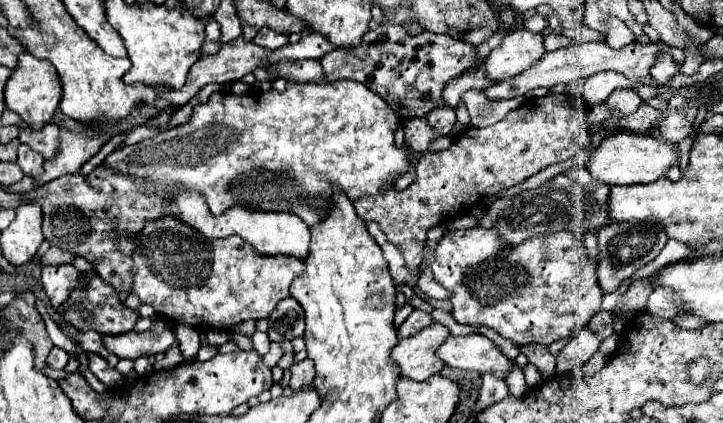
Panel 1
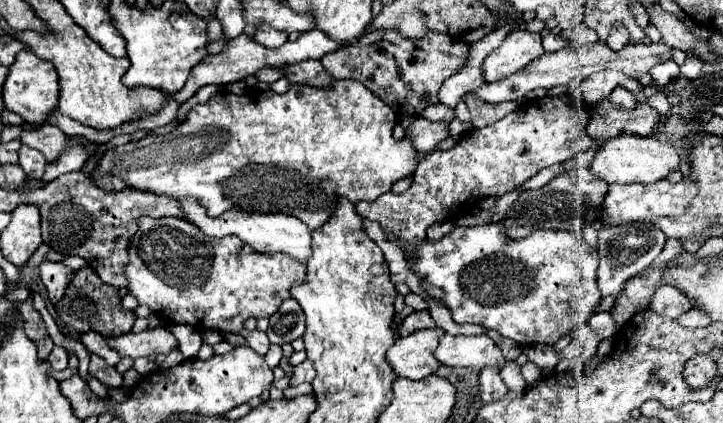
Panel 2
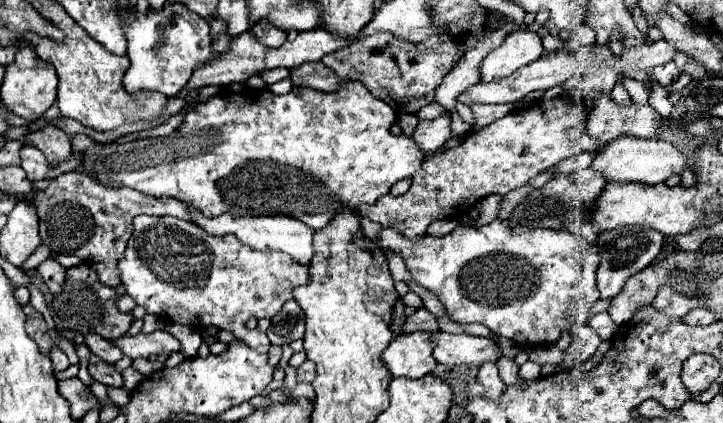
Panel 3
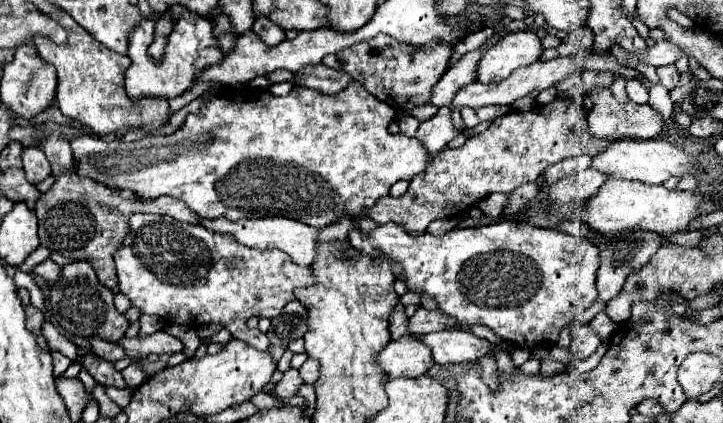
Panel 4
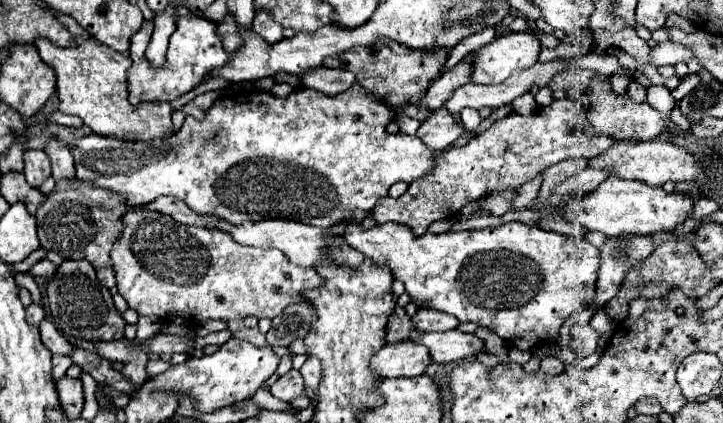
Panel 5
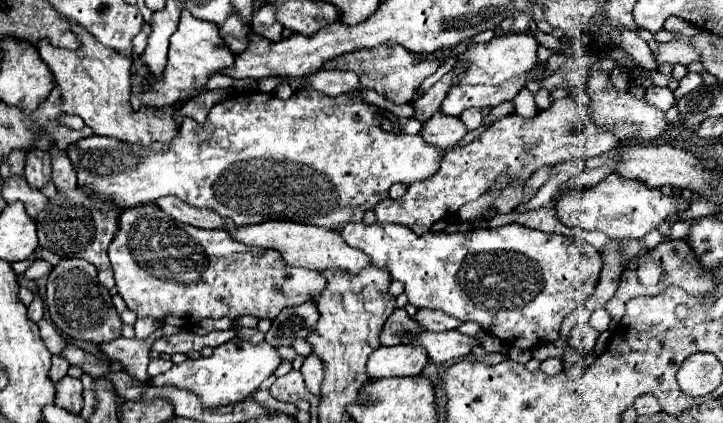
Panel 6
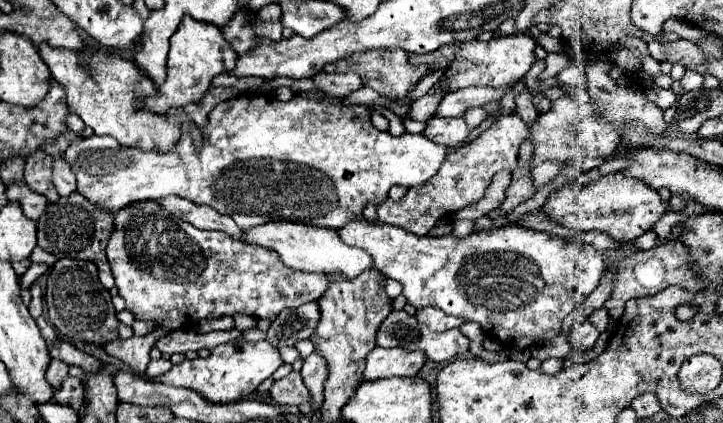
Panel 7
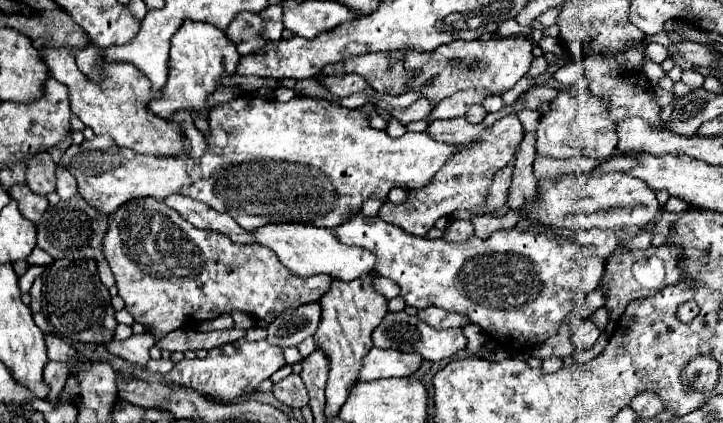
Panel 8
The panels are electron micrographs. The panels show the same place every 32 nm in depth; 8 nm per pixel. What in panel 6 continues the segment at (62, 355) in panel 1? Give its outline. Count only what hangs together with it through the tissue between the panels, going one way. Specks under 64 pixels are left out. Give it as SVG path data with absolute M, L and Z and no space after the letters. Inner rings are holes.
M52 356L52 368L50 368L50 378L52 382L58 382L60 378L66 376L66 370L70 368L70 362L62 356Z

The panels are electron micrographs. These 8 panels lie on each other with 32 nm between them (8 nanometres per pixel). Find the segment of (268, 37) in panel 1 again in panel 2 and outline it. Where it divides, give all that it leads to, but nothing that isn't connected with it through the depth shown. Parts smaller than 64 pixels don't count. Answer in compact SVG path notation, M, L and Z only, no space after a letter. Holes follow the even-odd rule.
M260 26L260 28L256 30L254 40L260 42L262 46L278 48L278 46L282 46L282 44L288 40L288 34L282 34L282 32L278 32L278 30L272 30L272 26Z

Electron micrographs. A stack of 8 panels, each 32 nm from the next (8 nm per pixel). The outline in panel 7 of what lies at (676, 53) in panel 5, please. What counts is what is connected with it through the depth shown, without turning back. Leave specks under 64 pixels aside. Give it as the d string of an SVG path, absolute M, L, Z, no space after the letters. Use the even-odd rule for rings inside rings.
M676 40L676 42L666 42L662 44L664 50L664 60L676 64L682 62L684 66L692 66L692 64L706 64L704 52L688 40Z

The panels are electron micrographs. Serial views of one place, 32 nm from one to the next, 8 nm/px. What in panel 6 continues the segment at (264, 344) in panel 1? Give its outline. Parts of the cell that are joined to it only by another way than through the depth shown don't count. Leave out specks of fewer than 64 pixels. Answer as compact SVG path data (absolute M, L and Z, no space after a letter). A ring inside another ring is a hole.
M150 204L126 208L124 212L120 212L118 222L120 230L112 240L108 254L118 294L124 298L128 308L138 314L138 318L150 316L172 326L192 326L206 318L230 318L232 330L238 338L258 344L264 342L264 334L260 330L238 326L236 320L240 316L250 314L256 318L276 318L280 310L312 300L310 294L320 292L326 286L326 278L320 272L286 264L278 250L264 250L240 244L226 230L202 230L182 224Z

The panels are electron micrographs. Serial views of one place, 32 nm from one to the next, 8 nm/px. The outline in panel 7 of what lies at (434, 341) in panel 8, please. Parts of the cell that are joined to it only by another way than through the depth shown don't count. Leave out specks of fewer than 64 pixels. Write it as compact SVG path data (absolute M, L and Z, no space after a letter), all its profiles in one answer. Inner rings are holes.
M394 310L380 326L378 334L376 334L376 340L378 340L378 346L384 346L384 348L394 348L394 346L400 346L400 348L408 348L408 350L422 350L426 354L428 360L432 362L446 362L458 354L464 354L468 352L470 348L470 340L456 328L456 330L448 330L448 332L432 332L432 330L426 330L424 324L420 324L414 316L408 316L404 310Z

